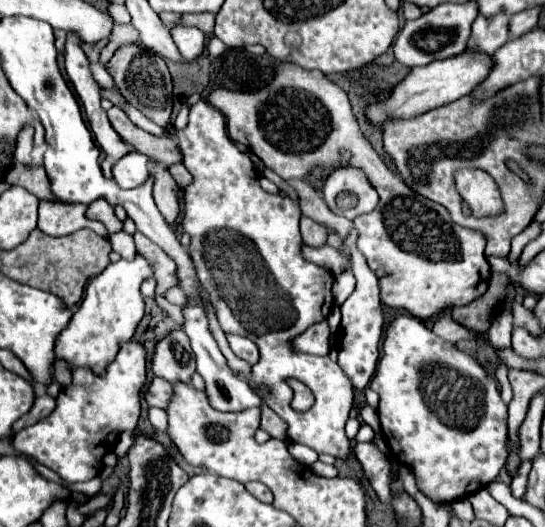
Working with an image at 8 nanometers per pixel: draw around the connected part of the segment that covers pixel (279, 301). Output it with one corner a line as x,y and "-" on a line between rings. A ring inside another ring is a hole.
206,100
196,102
190,108
190,122
184,130
178,132
178,144
184,154
184,166
194,176
194,182
186,188
186,210
182,218
182,230
192,236
192,262
196,266
196,274
200,284
208,290
210,302
216,310
220,326
226,334
240,334
250,338
260,350
260,362
252,366
250,388
288,424
288,438
292,442
304,444
318,454
330,454
334,458
348,460
352,452
352,442
344,434
344,424
348,420
354,390
348,376
342,368
332,362
328,355
312,356
304,352
292,352
292,340
302,334
312,324
326,320
334,298
332,298
332,282
334,276
320,268
318,264
310,264
302,256
302,236
298,230
300,220
300,204
290,196
268,194
258,184
258,172
250,158
236,148
226,130
226,118
220,110
210,106
-
246,226
252,226
260,240
246,240
-
286,378
298,378
304,382
314,394
314,406
306,412
296,412
290,406
292,396
288,394

